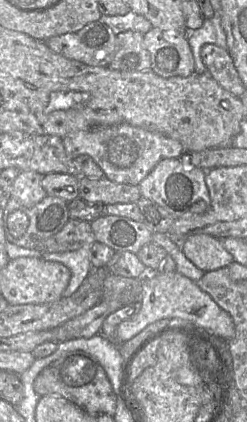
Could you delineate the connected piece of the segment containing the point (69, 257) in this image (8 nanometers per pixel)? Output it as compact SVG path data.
M84 245L83 247L70 252L40 252L43 259L62 263L70 271L70 281L64 289L62 297L72 295L92 269L90 247L91 245Z

